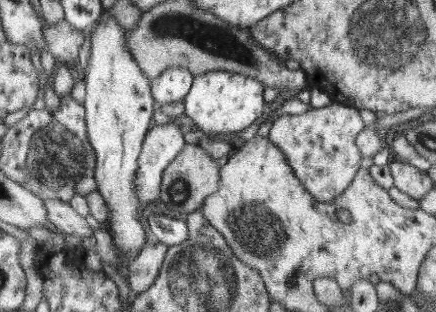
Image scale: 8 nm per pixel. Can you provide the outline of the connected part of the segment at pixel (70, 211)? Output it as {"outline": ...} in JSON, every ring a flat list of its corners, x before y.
{"outline":[[46,199,43,203,47,209,47,219,61,232,79,237,95,235,87,220,79,215,68,202]]}

